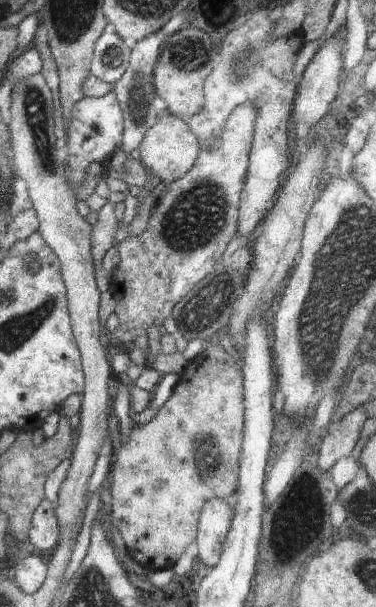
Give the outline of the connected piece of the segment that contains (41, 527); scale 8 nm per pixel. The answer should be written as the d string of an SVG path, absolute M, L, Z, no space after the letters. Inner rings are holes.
M47 497L35 510L28 535L28 545L35 553L49 550L58 543L59 527L55 507Z

